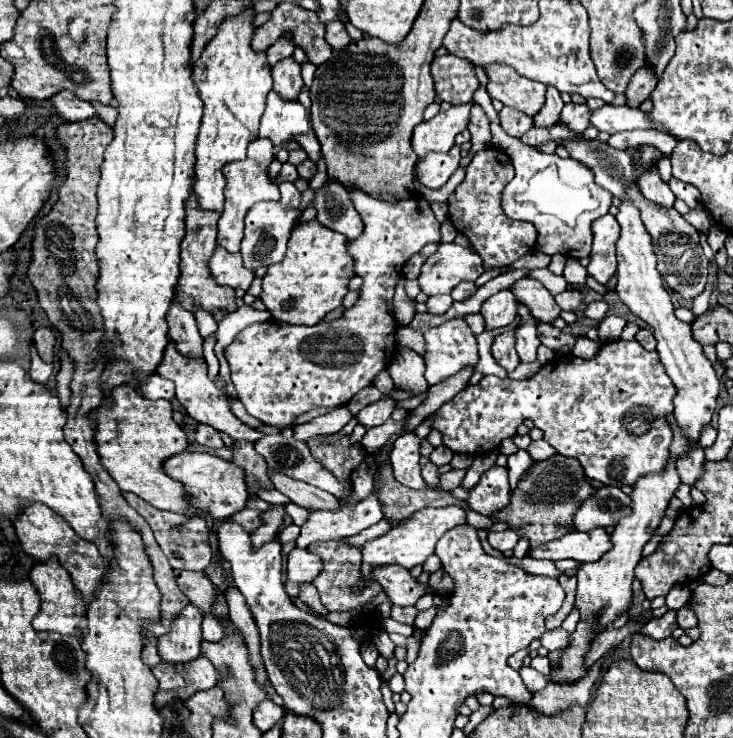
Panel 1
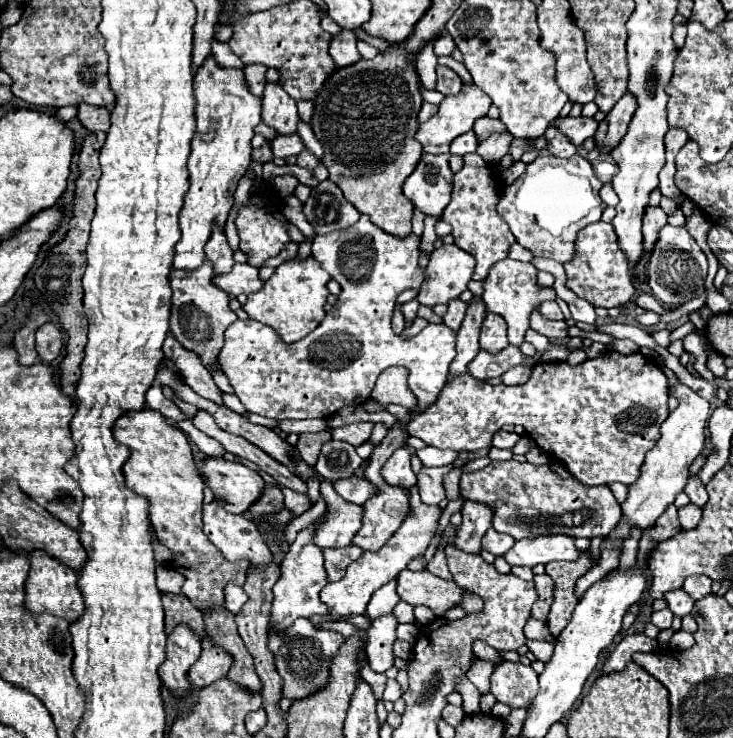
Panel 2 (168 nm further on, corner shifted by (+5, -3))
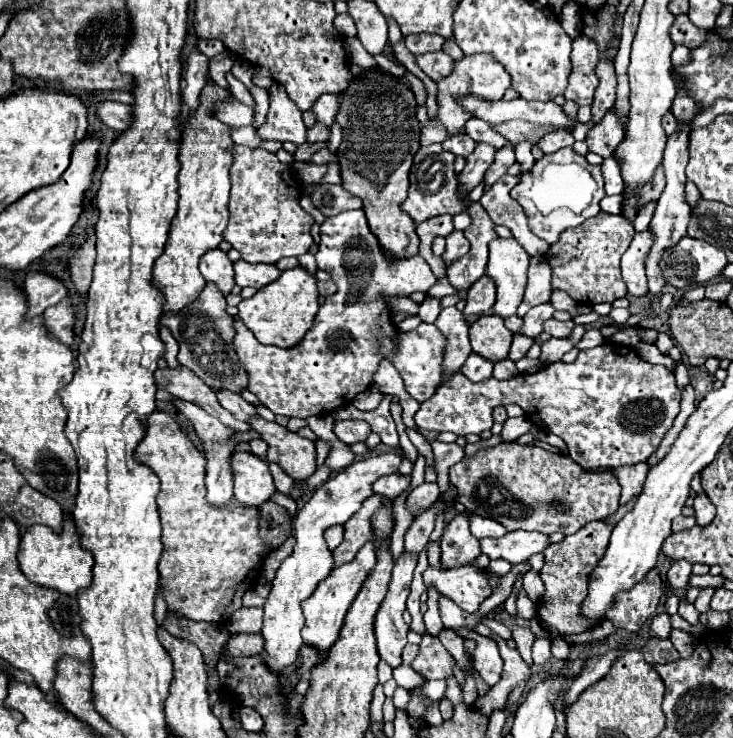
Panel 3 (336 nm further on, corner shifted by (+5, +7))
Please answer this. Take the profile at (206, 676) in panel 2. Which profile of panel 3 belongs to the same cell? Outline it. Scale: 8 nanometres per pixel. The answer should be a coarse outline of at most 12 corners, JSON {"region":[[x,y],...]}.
{"region":[[238,633],[228,641],[230,657],[252,657],[264,649],[260,633]]}

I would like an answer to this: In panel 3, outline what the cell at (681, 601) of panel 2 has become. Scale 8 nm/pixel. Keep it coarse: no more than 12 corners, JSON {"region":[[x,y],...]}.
{"region":[[674,561],[668,583],[674,589],[688,589],[692,563]]}

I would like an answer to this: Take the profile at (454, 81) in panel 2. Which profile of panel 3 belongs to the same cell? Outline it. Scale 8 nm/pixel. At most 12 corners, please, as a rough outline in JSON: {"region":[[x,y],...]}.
{"region":[[444,51],[416,57],[416,65],[432,79],[450,75],[454,59]]}

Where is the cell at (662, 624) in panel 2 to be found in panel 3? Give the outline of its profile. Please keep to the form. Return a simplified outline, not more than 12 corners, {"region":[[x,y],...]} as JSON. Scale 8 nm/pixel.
{"region":[[668,613],[656,615],[650,623],[650,637],[670,639]]}

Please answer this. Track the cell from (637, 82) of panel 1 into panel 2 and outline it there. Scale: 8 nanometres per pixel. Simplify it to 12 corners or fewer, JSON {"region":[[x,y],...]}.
{"region":[[630,91],[612,107],[594,135],[614,149],[626,135],[634,107]]}

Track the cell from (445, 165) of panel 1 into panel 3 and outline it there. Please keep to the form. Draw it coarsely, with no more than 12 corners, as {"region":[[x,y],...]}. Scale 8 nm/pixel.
{"region":[[420,147],[402,203],[414,223],[466,205],[452,153]]}

